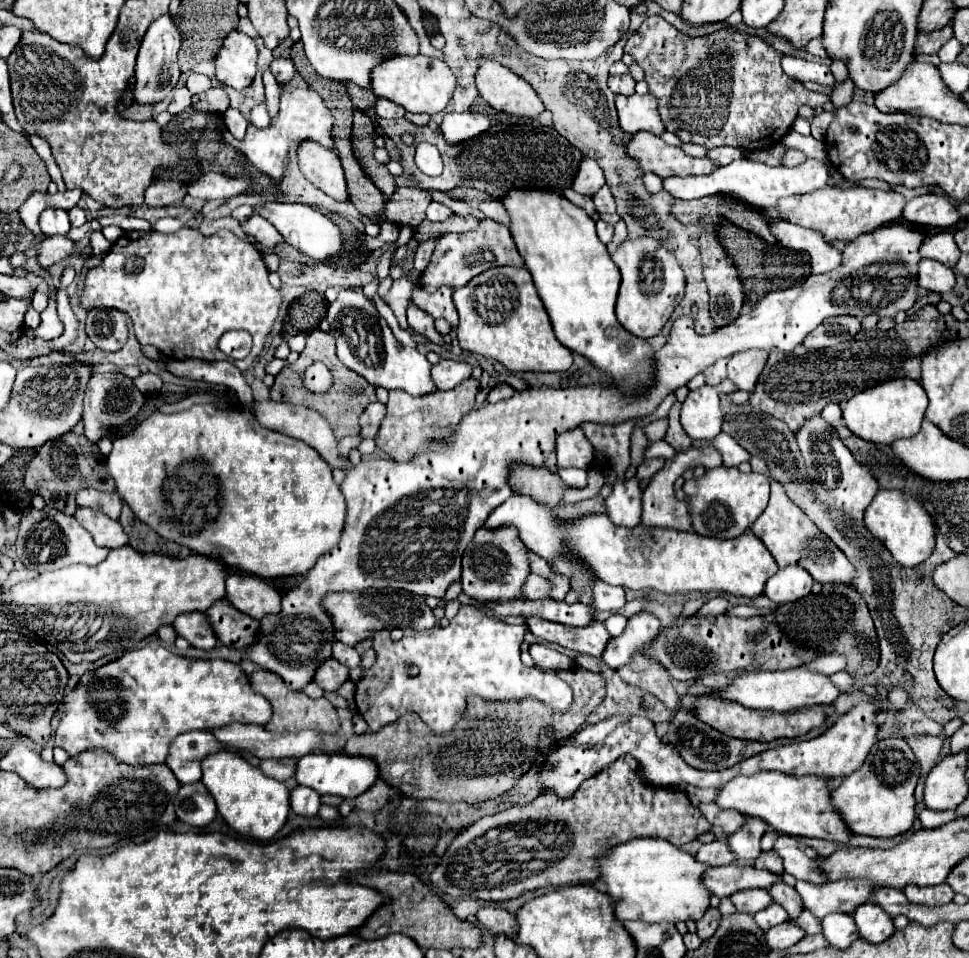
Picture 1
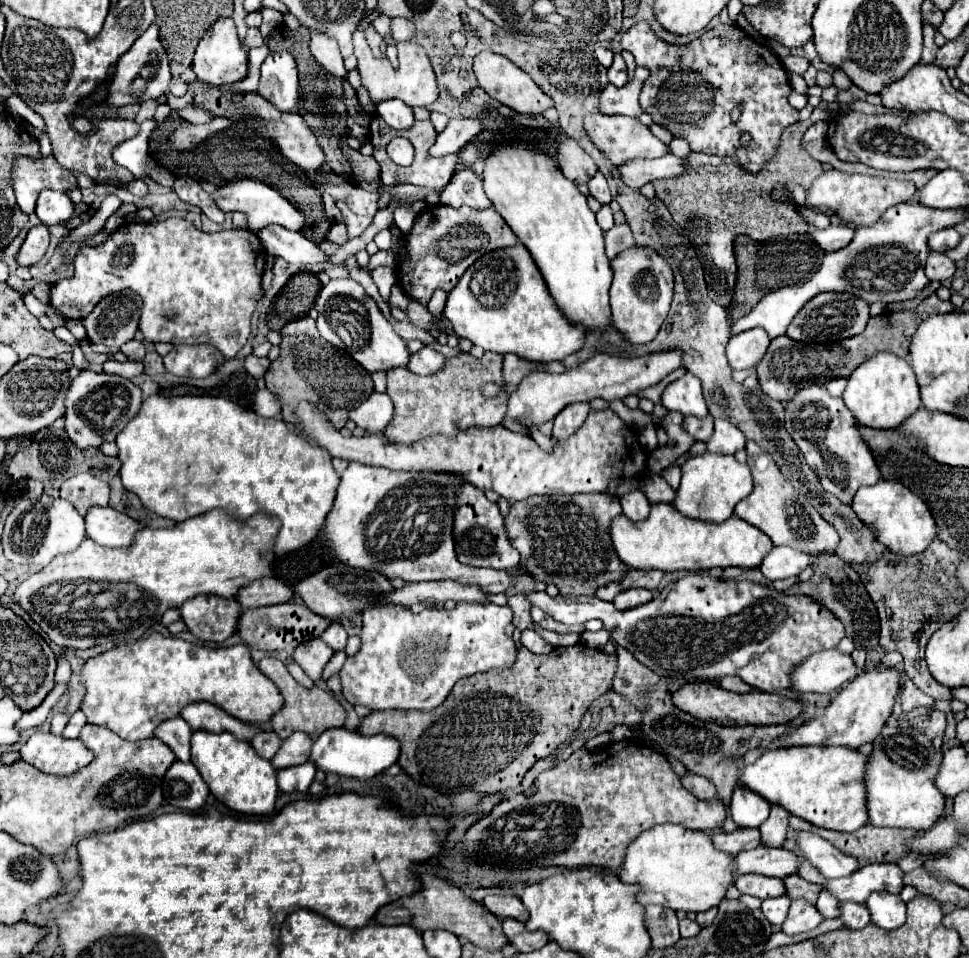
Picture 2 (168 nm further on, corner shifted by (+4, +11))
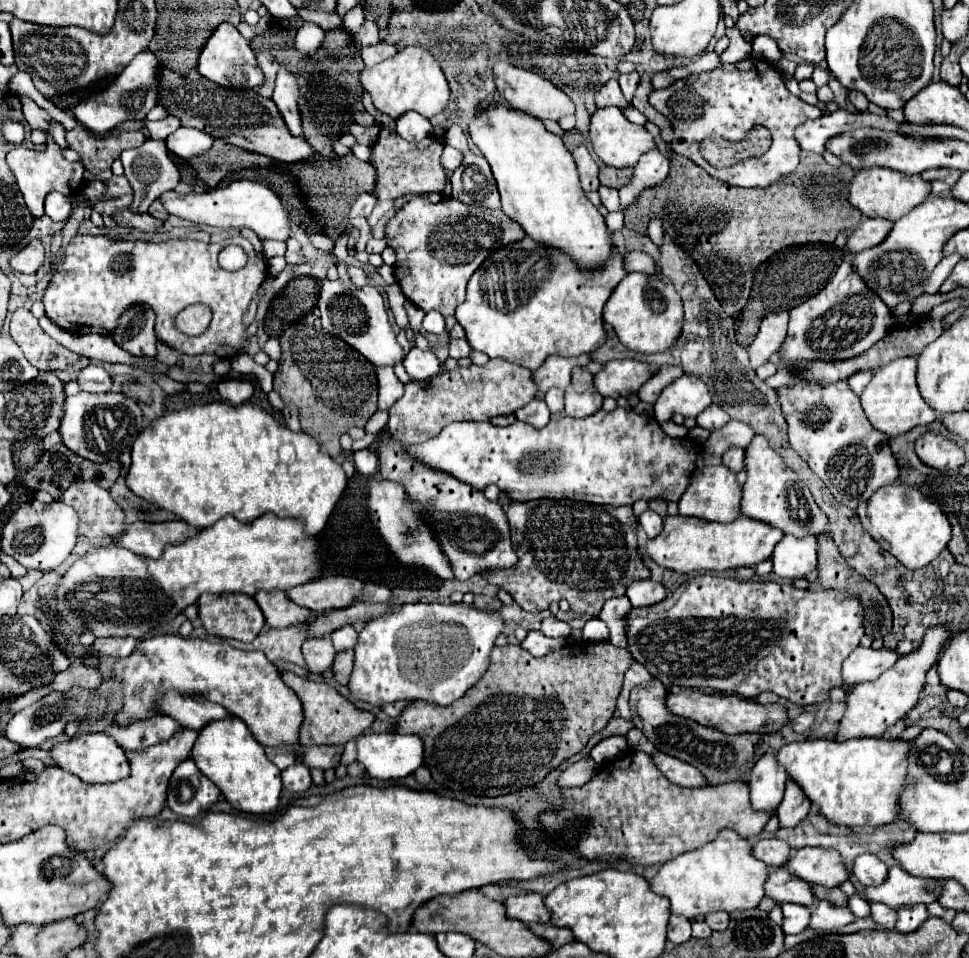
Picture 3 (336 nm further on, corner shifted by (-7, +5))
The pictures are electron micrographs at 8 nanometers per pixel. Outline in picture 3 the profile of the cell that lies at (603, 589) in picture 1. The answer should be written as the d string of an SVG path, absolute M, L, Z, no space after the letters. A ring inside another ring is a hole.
M619 596L619 598L607 600L599 614L599 618L603 622L607 622L607 626L611 630L609 642L617 648L627 648L627 638L623 634L623 614L627 614L627 610L631 610L629 600L625 596Z

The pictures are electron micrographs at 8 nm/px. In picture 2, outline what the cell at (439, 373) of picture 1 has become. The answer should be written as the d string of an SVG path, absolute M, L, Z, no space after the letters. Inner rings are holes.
M422 346L418 352L410 354L410 360L408 360L408 370L414 372L414 374L420 374L420 376L428 376L428 374L434 374L438 370L444 368L444 354L428 348L428 346Z

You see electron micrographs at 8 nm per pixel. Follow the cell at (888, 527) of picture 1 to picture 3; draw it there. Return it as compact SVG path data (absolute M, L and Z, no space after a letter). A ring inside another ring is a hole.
M891 484L881 488L867 500L865 512L869 522L863 522L863 528L879 542L879 546L883 546L883 550L891 552L903 566L911 570L931 564L951 540L947 516L935 502L911 486Z

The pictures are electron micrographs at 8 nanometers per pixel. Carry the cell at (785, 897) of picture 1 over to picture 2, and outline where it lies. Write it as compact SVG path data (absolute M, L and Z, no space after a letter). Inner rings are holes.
M792 874L788 878L784 878L784 884L786 884L786 890L788 890L788 898L790 900L796 900L796 898L804 898L808 902L816 902L818 900L818 894L822 892L822 888L818 884L812 884L812 882L806 882L804 878Z

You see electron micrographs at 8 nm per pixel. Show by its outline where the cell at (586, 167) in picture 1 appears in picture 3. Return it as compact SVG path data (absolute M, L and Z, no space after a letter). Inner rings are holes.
M581 144L577 146L573 152L573 158L577 162L577 168L579 168L579 176L581 176L581 188L585 192L591 192L591 190L599 190L599 166L595 164L595 160L591 158L591 154L587 152L587 148Z

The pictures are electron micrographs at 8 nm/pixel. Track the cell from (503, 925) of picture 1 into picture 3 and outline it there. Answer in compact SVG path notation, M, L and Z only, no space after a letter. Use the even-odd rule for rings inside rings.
M535 892L509 896L503 904L507 910L507 918L515 918L525 924L531 924L531 922L543 924L543 922L549 922L549 916L551 916L551 912L543 906L543 896Z

